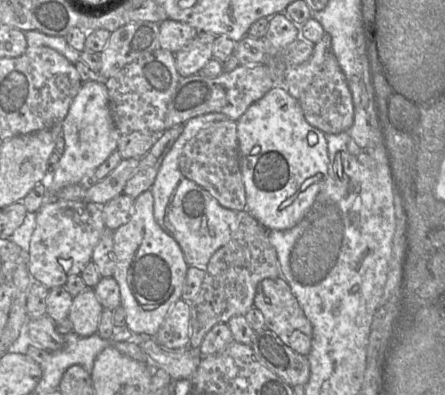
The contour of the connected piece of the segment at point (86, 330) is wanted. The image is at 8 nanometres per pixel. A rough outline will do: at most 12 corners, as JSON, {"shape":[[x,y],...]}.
{"shape":[[94,288],[75,296],[73,332],[96,334],[103,309]]}

